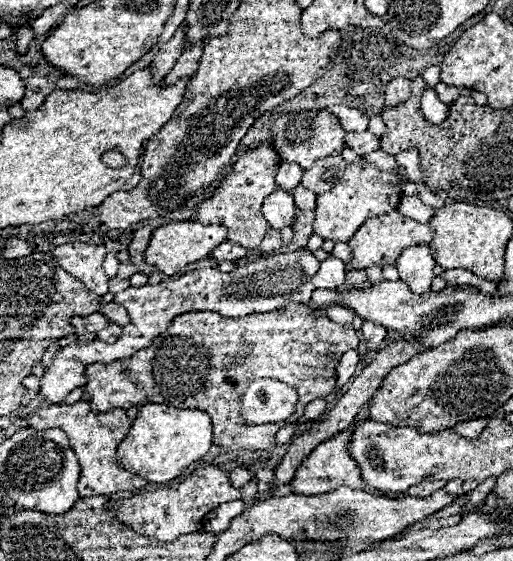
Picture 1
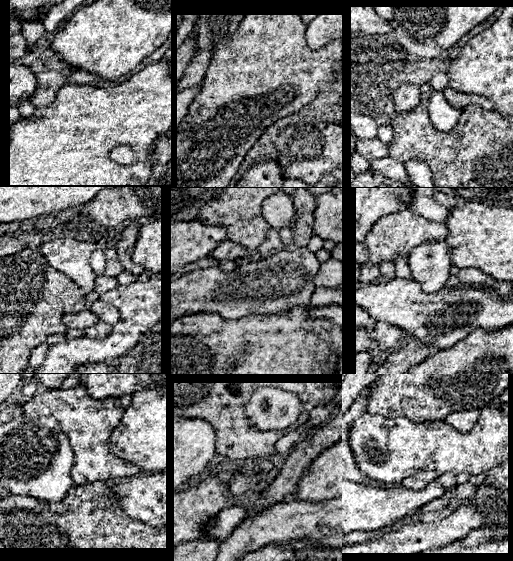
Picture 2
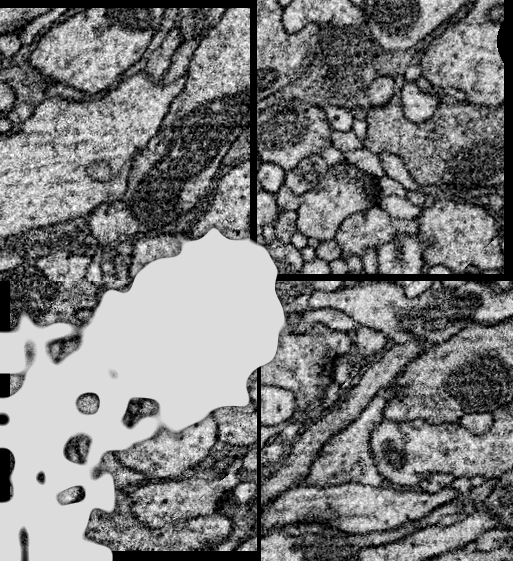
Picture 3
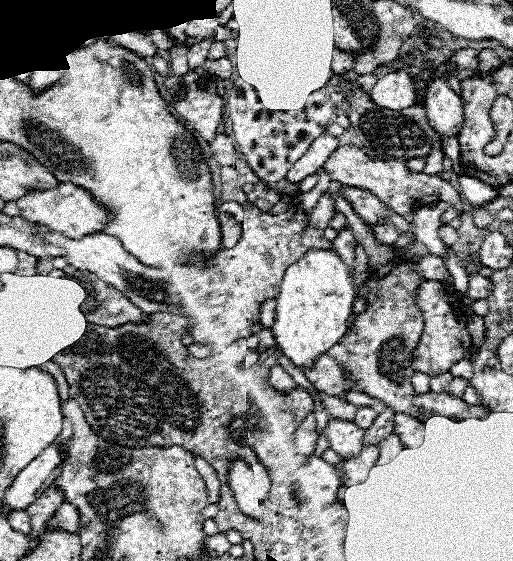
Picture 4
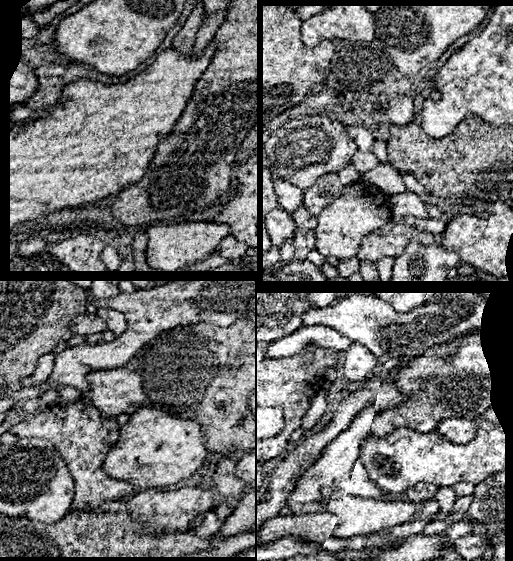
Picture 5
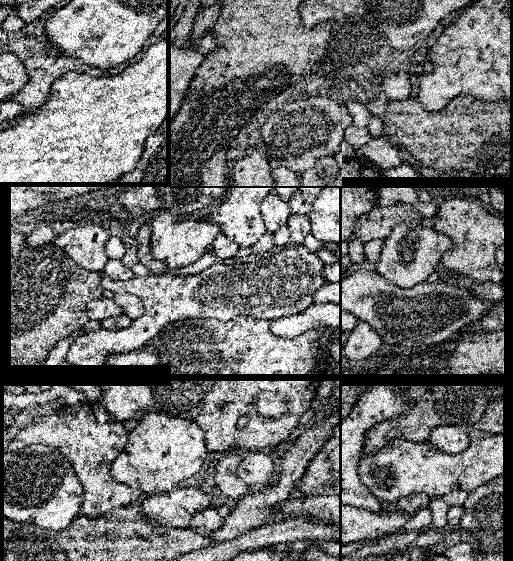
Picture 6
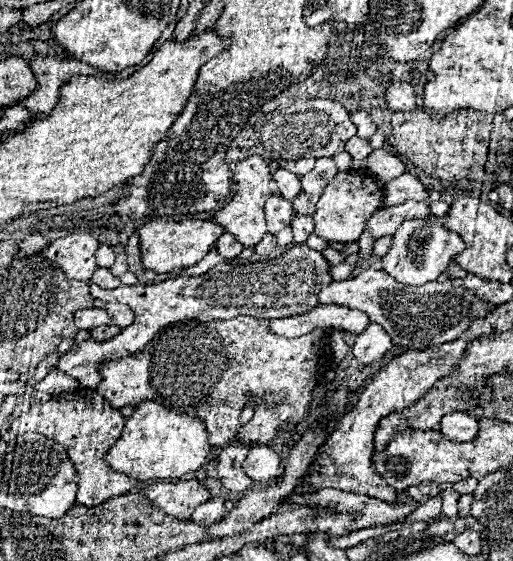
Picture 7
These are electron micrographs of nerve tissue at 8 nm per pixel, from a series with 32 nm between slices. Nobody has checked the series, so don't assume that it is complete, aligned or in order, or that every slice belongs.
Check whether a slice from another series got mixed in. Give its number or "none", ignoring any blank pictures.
4

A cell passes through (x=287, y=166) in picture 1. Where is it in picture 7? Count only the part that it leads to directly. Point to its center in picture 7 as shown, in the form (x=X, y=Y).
(x=289, y=185)

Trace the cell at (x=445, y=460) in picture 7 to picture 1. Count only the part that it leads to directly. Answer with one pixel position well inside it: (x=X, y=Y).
(x=393, y=460)

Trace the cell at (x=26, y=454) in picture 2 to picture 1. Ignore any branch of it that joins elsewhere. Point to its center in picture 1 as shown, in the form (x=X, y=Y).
(x=39, y=471)

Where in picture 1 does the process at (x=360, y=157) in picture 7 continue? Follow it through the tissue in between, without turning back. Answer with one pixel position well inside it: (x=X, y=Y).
(x=363, y=142)

